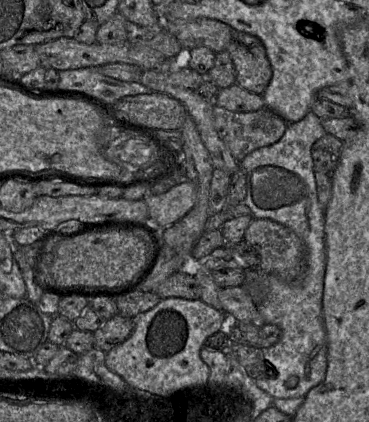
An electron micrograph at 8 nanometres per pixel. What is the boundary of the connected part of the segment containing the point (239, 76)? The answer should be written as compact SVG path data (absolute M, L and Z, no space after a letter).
M233 29L227 52L236 70L236 84L262 95L272 79L273 71L261 40Z

